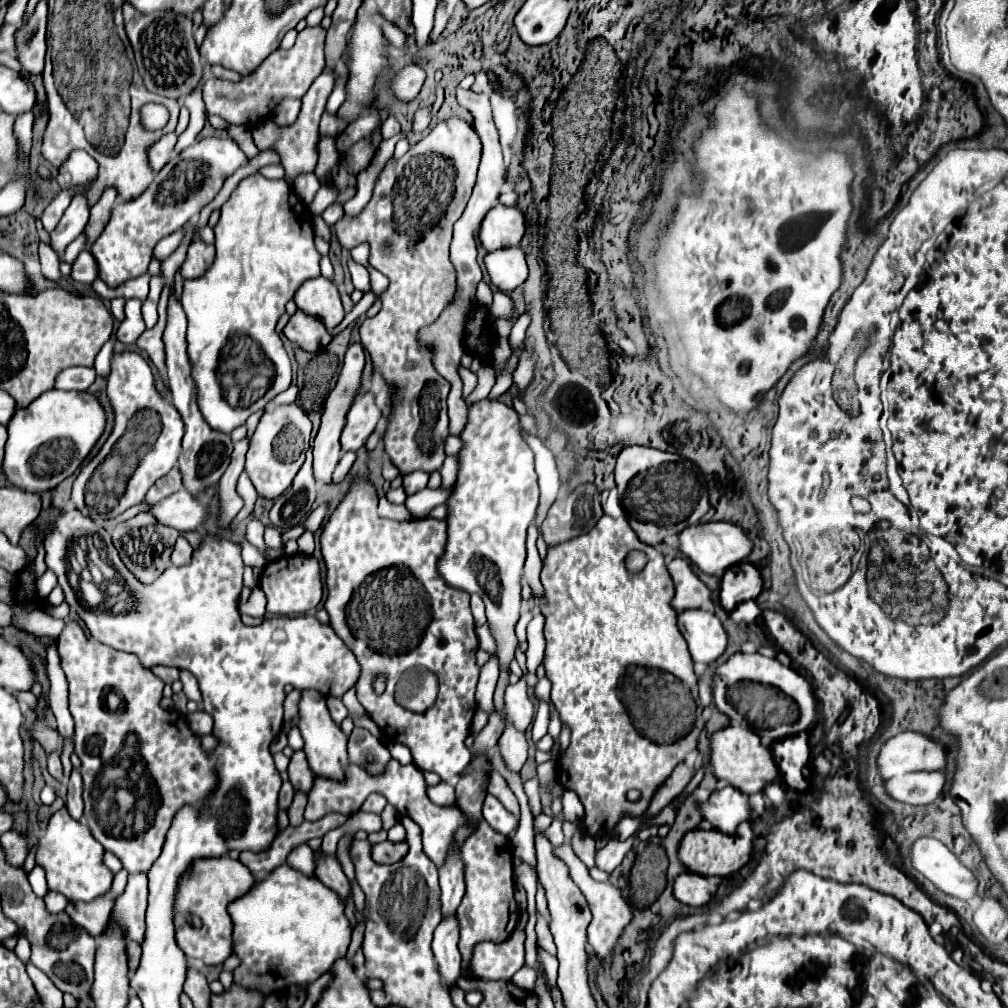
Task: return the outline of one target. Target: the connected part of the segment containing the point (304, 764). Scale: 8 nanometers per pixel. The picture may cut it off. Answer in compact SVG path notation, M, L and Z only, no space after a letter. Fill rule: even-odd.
M296 751L292 755L290 765L288 765L288 775L290 775L290 783L294 785L294 789L300 789L304 793L310 791L312 781L314 781L314 773L308 767L308 761L306 761L304 751Z

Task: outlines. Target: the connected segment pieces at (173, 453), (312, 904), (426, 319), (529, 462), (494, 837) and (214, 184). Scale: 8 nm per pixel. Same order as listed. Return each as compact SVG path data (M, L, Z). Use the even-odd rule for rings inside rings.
M124 351L124 353L112 353L112 357L110 357L110 367L112 367L112 371L110 371L110 377L108 377L108 387L106 387L106 395L108 395L108 399L110 399L110 405L112 405L112 411L114 411L114 427L112 427L112 433L110 433L110 435L108 435L108 439L106 439L106 443L104 443L104 445L102 445L102 449L100 449L100 451L98 451L98 453L96 453L96 455L94 455L94 457L92 457L92 459L90 459L90 461L88 461L88 465L84 465L84 467L82 467L82 471L80 471L80 475L78 475L78 477L76 477L76 481L74 481L74 487L72 487L72 497L70 497L70 499L72 499L72 505L74 505L74 507L76 507L76 509L78 509L78 511L80 511L80 513L84 513L84 515L86 515L86 517L92 517L92 519L98 519L98 521L102 521L102 519L112 519L112 517L116 517L116 515L120 515L120 513L124 513L124 511L126 511L126 509L130 509L130 507L132 507L132 505L138 505L138 503L140 503L140 501L142 501L142 499L144 499L144 495L146 495L146 491L148 491L148 489L150 489L150 487L152 487L152 485L154 485L154 483L156 483L156 481L158 481L158 479L160 479L160 477L164 477L164 475L166 475L166 473L168 473L168 471L170 471L170 469L172 469L172 467L174 467L174 465L176 465L176 461L178 461L178 453L180 453L180 443L182 443L182 437L184 437L184 421L182 421L182 417L180 417L180 413L178 413L178 411L176 411L176 407L174 407L174 405L172 405L172 403L170 403L170 401L168 401L168 399L166 399L166 397L162 397L162 395L160 395L160 391L158 391L158 389L156 389L156 381L154 381L154 375L152 375L152 369L150 369L150 365L148 365L148 363L146 363L146 359L144 359L144 357L142 357L142 355L138 355L138 353L134 353L134 351ZM132 421L134 421L134 439L138 439L138 465L136 465L136 469L134 469L134 473L132 473L132 475L130 475L130 477L128 477L128 481L126 481L126 485L124 485L124 489L122 489L122 493L120 493L120 497L118 497L118 501L116 501L116 505L114 505L114 507L112 507L112 509L108 509L108 511L106 511L106 513L94 513L94 511L92 511L92 509L90 509L90 505L86 505L86 485L88 485L88 481L90 481L90 477L92 477L92 473L94 473L94 469L96 469L96 467L98 467L98 465L100 465L100 463L102 463L102 461L104 461L104 459L106 459L106 451L112 451L112 447L114 447L114 443L116 443L116 441L118 441L118 439L120 439L120 437L122 437L122 435L124 435L124 433L126 433L126 431L128 431L128 425L130 425L130 423L132 423Z
M288 865L276 867L264 881L252 885L244 897L232 901L232 905L228 905L228 915L232 917L234 929L232 955L240 957L240 965L232 971L234 983L244 985L246 989L256 987L264 995L282 993L292 985L316 981L346 955L350 945L352 929L344 915L344 903L340 897L332 889L326 889L316 877L306 877Z
M452 117L438 123L428 137L412 145L400 159L390 157L380 171L372 199L356 215L344 217L334 225L342 247L352 249L362 241L370 243L368 263L388 277L390 285L380 295L382 309L360 325L360 341L372 359L372 371L380 373L388 387L394 387L384 451L402 475L412 471L440 471L444 439L448 437L447 397L450 383L436 373L428 349L418 345L418 329L438 319L440 311L452 301L456 275L448 247L452 225L460 219L476 183L482 155L482 141L462 119ZM390 241L392 251L384 253L382 243Z
M478 401L468 407L468 425L464 425L464 433L460 433L462 439L462 449L458 453L458 477L454 483L454 491L446 499L448 507L448 539L444 553L438 561L438 573L444 577L446 585L454 589L464 589L470 595L478 593L484 603L486 603L486 615L488 615L488 625L492 631L492 637L496 641L496 659L498 665L510 665L514 661L514 653L518 647L518 639L514 633L514 627L520 619L520 571L524 567L526 559L526 529L530 527L536 507L538 507L538 481L536 481L536 471L534 471L534 453L526 445L526 441L520 435L522 427L518 423L518 415L512 407L500 403L500 401ZM488 559L494 563L498 569L500 577L500 595L498 599L490 599L488 593L478 585L476 581L476 569L478 561Z
M480 821L476 831L462 845L462 861L466 873L466 895L462 897L462 903L458 907L462 977L474 979L470 973L474 945L482 941L506 941L514 931L516 921L520 919L520 911L514 901L512 845L508 845L508 837L496 833L486 821Z
M222 137L200 139L172 157L138 199L120 203L112 209L112 217L106 229L92 245L92 253L100 269L100 279L112 287L146 273L148 263L152 261L154 245L162 237L178 231L190 217L198 215L202 207L206 207L216 197L226 177L230 177L246 161L248 159L242 149L232 139Z

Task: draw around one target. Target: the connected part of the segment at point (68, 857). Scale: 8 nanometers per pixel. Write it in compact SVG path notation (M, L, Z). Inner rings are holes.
M60 809L50 817L48 827L38 841L36 865L44 869L50 891L62 893L68 901L92 901L110 889L114 877L102 865L102 855L104 847L92 837L90 829L80 821L74 821L66 809Z

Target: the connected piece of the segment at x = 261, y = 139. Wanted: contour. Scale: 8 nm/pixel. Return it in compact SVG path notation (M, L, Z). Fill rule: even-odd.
M324 69L316 81L312 83L312 87L308 89L308 93L302 97L302 111L296 119L294 125L290 127L276 127L272 121L260 121L260 125L252 127L252 137L256 147L272 147L280 153L282 159L282 167L286 171L286 181L288 185L294 187L294 179L302 173L310 173L316 167L318 161L318 151L316 151L316 143L318 143L318 123L320 123L320 115L326 109L326 101L332 93L334 87L334 73Z

